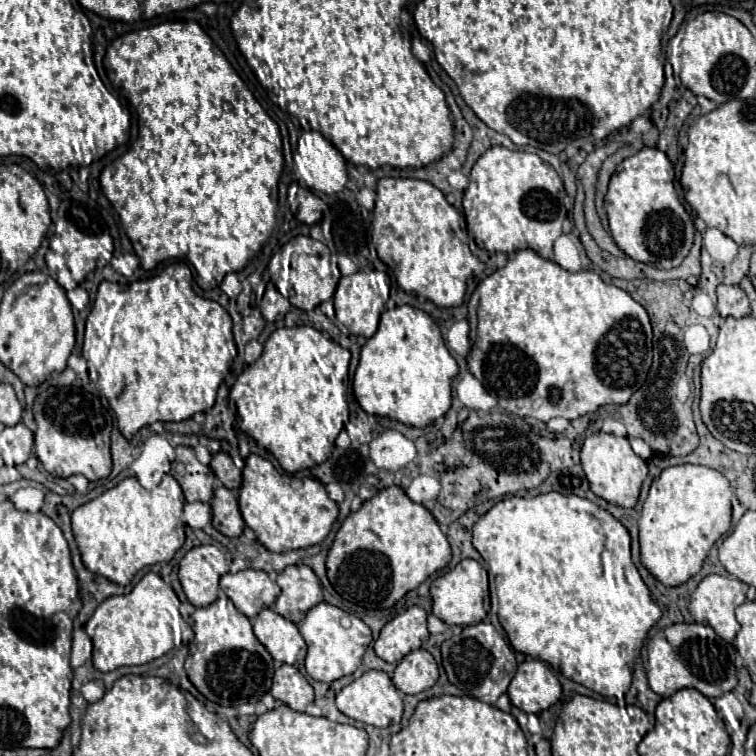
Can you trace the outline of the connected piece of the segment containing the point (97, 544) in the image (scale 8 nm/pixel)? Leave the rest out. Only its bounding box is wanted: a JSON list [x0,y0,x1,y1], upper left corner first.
[71,475,185,585]

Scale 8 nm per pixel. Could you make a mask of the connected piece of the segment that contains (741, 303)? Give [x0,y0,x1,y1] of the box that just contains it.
[717,285,751,317]

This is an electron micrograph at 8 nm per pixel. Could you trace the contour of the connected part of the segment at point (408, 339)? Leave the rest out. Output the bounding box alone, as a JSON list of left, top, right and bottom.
[353,305,457,427]

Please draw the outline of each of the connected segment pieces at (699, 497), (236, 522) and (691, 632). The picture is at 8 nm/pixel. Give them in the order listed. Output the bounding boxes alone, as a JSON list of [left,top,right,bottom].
[[639,465,731,587],[211,487,245,537],[645,623,737,699]]

